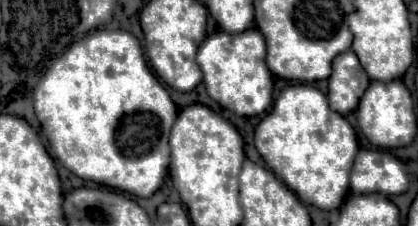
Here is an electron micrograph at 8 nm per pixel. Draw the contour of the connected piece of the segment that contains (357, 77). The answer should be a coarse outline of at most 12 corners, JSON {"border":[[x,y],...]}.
{"border":[[353,50],[335,56],[329,106],[357,108],[369,78]]}

